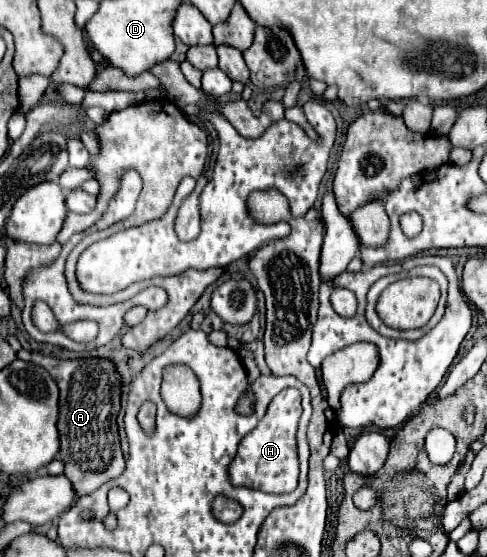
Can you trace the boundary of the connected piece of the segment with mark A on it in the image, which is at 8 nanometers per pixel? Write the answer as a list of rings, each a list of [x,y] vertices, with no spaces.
[[[24,348],[16,356],[20,360],[42,366],[60,388],[58,458],[64,462],[64,474],[72,482],[76,496],[86,496],[102,484],[106,484],[108,480],[118,478],[124,472],[124,458],[116,426],[116,416],[120,410],[120,376],[116,374],[114,366],[102,358],[58,360]]]

